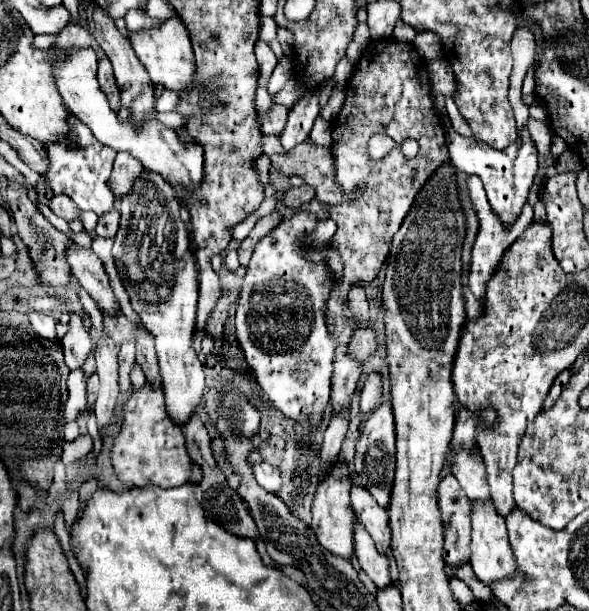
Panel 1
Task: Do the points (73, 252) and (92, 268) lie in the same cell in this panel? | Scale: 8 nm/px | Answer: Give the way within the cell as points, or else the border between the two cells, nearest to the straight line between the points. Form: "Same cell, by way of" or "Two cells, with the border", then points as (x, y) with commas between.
Same cell, by way of (82, 259)

